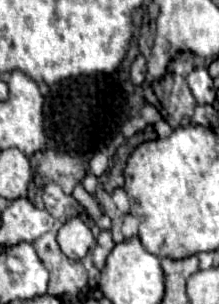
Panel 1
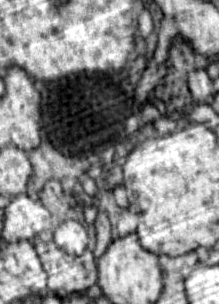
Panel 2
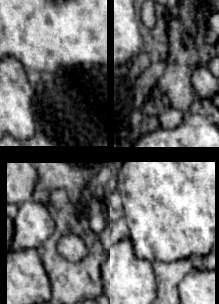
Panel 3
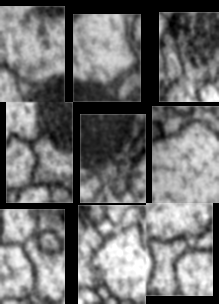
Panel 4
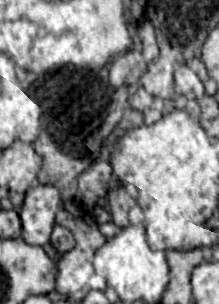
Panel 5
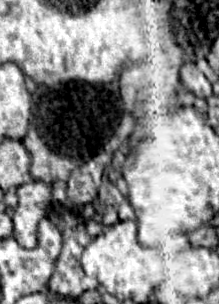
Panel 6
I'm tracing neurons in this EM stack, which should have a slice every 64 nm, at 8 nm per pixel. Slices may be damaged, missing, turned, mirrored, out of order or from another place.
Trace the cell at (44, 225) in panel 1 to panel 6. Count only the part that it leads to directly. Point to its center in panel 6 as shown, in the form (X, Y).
(35, 198)

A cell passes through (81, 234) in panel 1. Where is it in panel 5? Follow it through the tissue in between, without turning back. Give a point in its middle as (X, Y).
(63, 240)

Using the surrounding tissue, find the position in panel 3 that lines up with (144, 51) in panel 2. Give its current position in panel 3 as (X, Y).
(148, 46)

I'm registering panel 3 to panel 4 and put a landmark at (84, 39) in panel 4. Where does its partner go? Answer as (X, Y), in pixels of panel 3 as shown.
(86, 19)

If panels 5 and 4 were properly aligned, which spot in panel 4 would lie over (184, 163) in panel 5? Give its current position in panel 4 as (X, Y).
(201, 173)

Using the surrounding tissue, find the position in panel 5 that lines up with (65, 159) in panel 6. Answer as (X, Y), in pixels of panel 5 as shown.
(75, 158)

